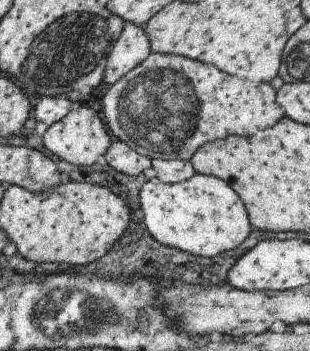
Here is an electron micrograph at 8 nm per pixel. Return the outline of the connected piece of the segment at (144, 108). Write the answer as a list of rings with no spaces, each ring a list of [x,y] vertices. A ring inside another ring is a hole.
[[[152,51],[137,68],[109,85],[102,95],[102,115],[106,126],[112,131],[111,136],[126,143],[136,143],[130,147],[138,149],[144,157],[188,161],[204,143],[230,135],[251,137],[274,125],[282,117],[274,98],[275,90],[268,82],[253,83],[219,71],[214,65]]]

